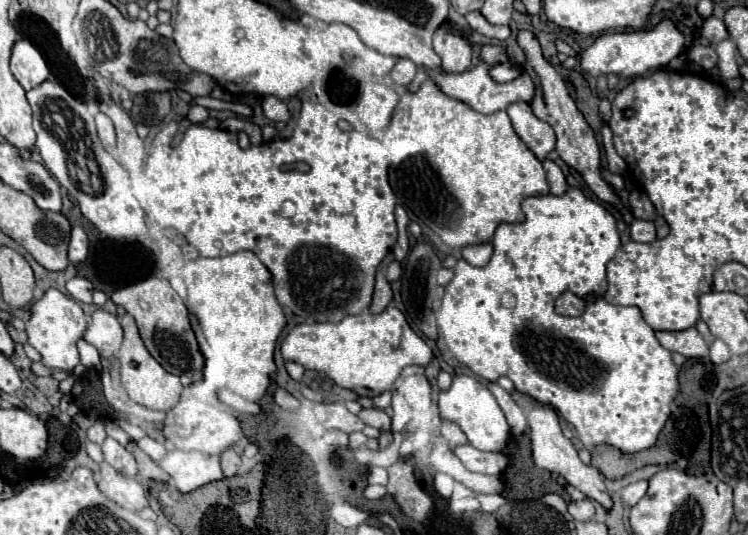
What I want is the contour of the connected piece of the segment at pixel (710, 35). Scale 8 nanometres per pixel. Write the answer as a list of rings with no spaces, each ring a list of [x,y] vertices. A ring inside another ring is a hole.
[[[711,16],[711,18],[707,18],[707,20],[703,22],[703,26],[701,26],[701,36],[705,36],[705,38],[711,42],[711,46],[717,46],[721,40],[729,38],[729,32],[727,32],[723,20]]]

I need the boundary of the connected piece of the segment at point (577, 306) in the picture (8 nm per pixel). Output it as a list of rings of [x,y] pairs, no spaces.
[[[563,292],[555,302],[557,314],[563,314],[563,316],[579,316],[583,312],[583,308],[585,308],[585,300],[577,298],[571,292]]]

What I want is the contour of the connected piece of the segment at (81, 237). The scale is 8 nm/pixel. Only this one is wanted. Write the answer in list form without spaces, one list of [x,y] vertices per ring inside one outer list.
[[[81,226],[73,228],[71,242],[69,242],[69,260],[73,264],[81,264],[87,260],[87,234]]]

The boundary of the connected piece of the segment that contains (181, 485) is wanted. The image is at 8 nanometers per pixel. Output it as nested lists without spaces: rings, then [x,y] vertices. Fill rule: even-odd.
[[[169,452],[159,466],[171,476],[173,486],[181,492],[191,492],[203,484],[223,478],[221,458],[203,452]]]

